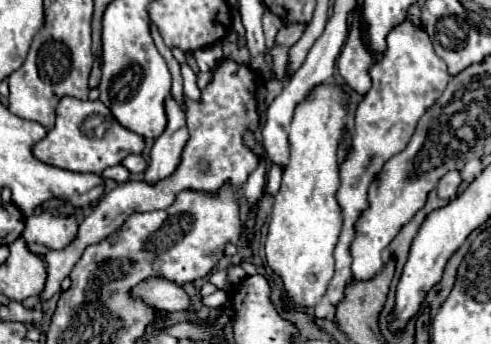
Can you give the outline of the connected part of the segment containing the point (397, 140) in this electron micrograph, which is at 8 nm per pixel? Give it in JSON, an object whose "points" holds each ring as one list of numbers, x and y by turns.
{"points":[[405,19,401,25,395,25,389,31,387,49,385,53,379,53,375,57,373,65,369,67,369,77,373,85,357,107,351,149,345,161,341,163,341,187,337,191,337,203,343,211,343,229,341,229,341,235,335,247,335,275,329,283,325,297,315,307,315,317,333,319,335,305,343,297,343,289,353,277,349,245,353,243,353,237,357,235,355,225,361,213,369,207,367,189,373,183,373,177,379,175,379,171,391,157,395,157,407,147,417,127,417,121,437,101,437,97,441,97,445,85,451,79,447,65,445,61,441,61,441,57,437,57,433,43,429,41,429,35,421,27,411,23,409,19]]}

